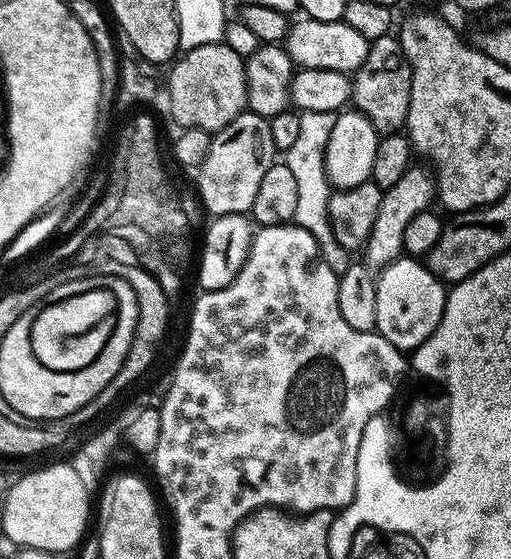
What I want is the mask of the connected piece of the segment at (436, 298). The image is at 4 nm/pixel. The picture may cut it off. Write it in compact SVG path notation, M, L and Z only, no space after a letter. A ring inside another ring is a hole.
M403 255L377 274L376 332L398 349L413 351L436 331L444 315L448 289L421 260Z

